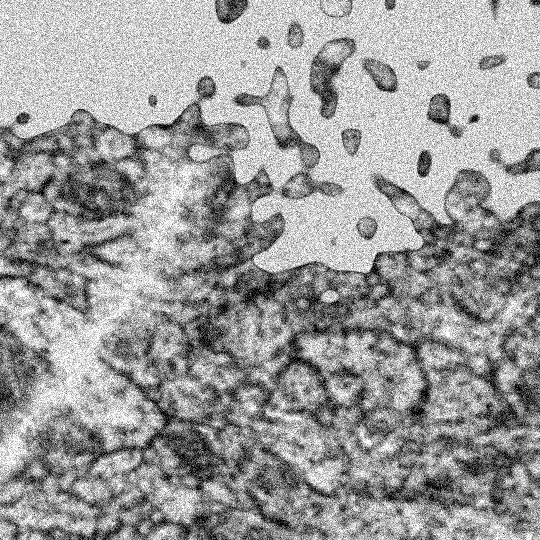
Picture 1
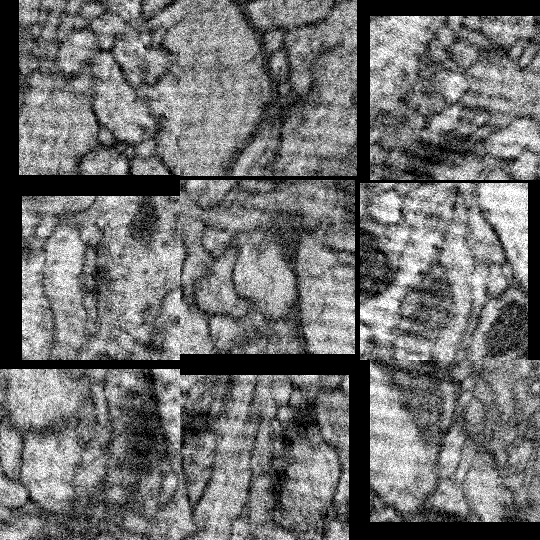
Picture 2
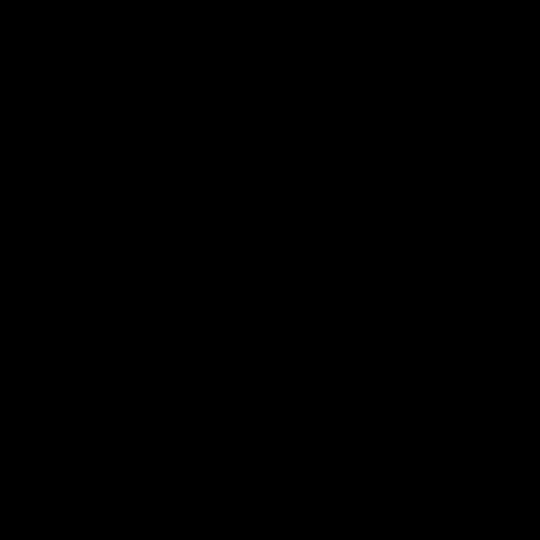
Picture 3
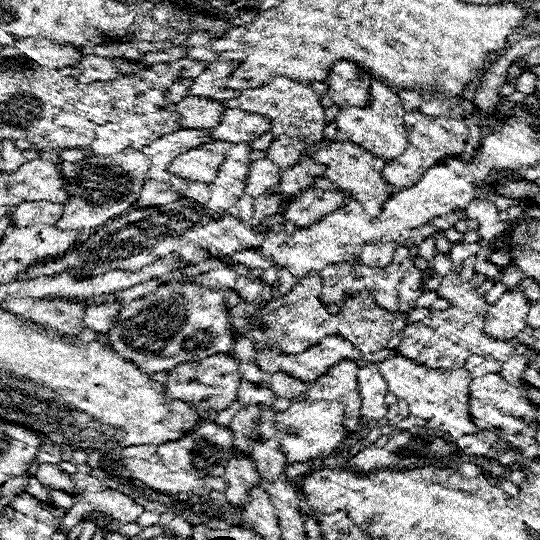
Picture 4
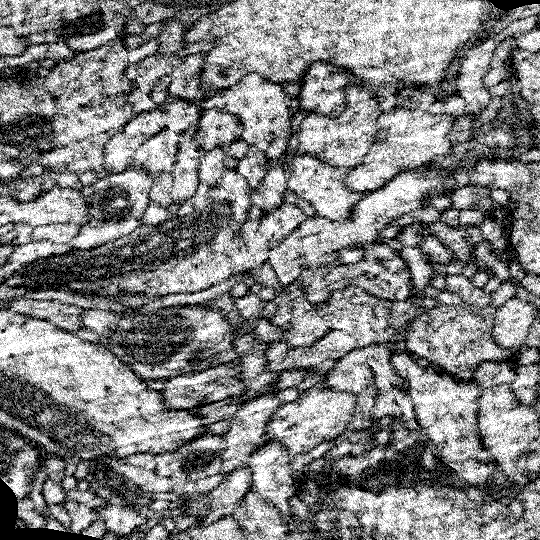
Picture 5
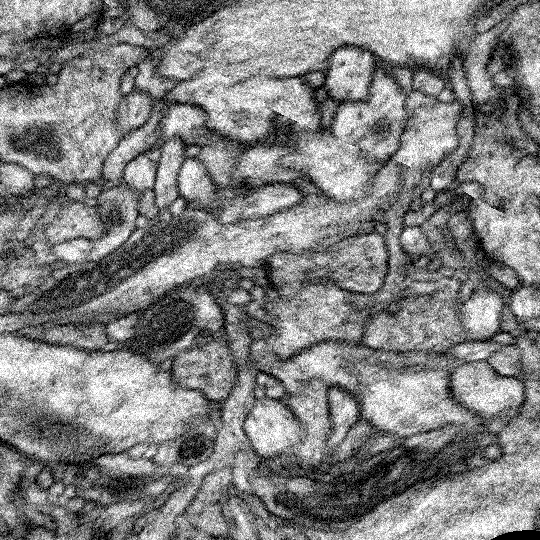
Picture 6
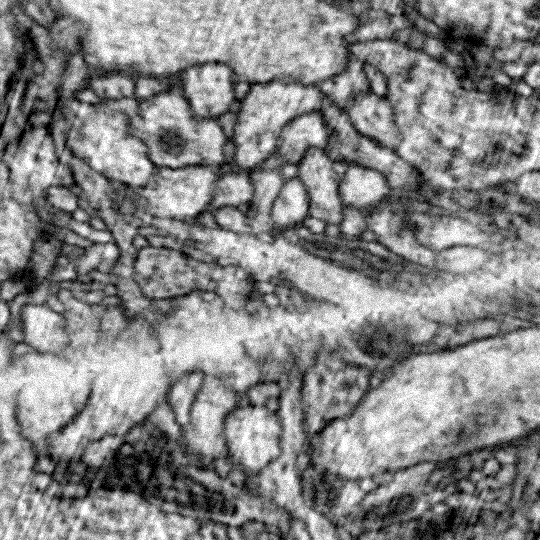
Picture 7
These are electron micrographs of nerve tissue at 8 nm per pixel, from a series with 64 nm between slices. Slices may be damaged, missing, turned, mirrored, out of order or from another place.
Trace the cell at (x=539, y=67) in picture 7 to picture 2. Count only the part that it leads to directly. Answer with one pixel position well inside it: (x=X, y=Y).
(x=91, y=233)

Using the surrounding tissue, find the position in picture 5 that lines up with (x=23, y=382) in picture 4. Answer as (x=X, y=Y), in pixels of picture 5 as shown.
(x=15, y=379)

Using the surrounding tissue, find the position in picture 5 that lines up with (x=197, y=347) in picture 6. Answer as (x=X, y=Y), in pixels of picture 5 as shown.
(x=192, y=370)

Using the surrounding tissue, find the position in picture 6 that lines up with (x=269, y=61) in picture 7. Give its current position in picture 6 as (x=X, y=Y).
(x=277, y=59)

